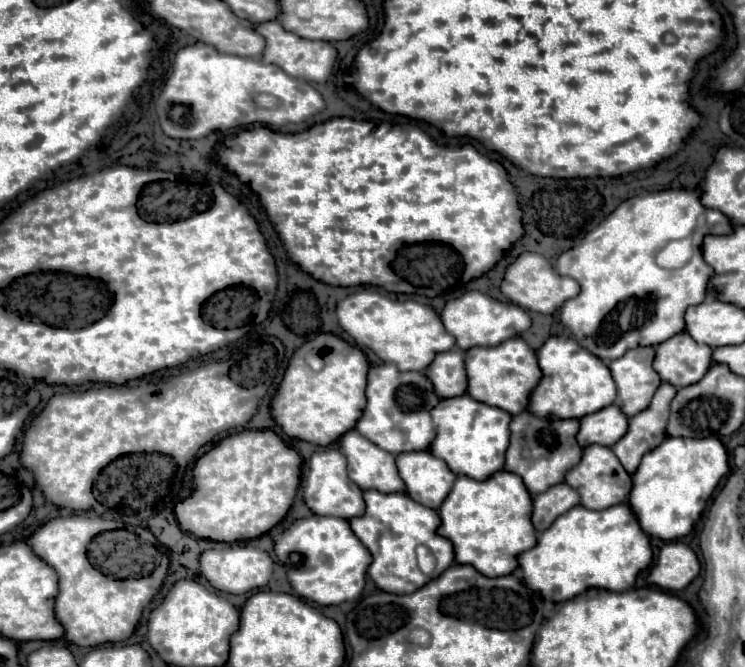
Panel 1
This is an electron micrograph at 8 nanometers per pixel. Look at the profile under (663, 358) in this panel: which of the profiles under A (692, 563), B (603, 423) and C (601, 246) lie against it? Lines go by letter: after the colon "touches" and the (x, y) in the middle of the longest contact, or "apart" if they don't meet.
A: apart
B: apart
C: touches (669, 338)

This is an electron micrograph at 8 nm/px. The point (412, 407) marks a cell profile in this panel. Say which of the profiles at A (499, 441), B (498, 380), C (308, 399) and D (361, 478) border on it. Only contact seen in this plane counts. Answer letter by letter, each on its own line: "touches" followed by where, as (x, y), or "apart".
A: touches (433, 424)
B: apart
C: touches (364, 395)
D: touches (373, 442)

